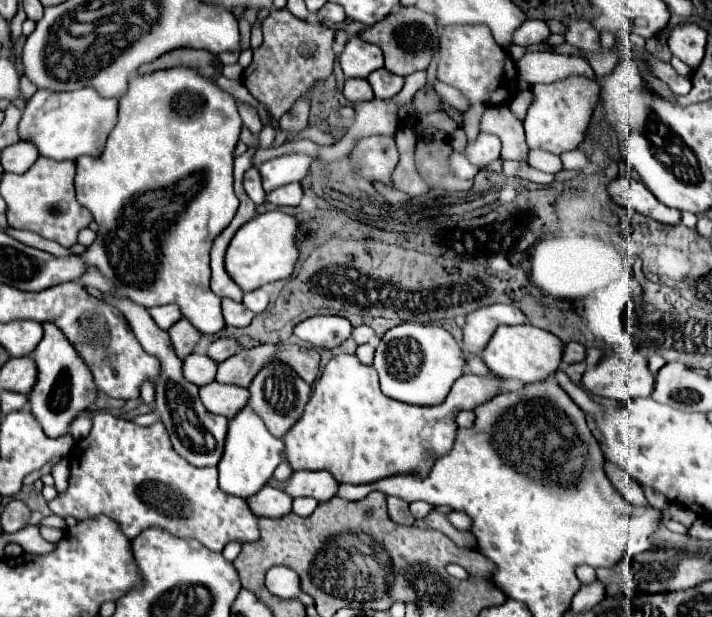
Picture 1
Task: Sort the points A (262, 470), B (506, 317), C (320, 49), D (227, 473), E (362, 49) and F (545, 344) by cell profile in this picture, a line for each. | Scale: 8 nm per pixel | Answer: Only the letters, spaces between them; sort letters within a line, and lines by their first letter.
A D
B
C
E
F

